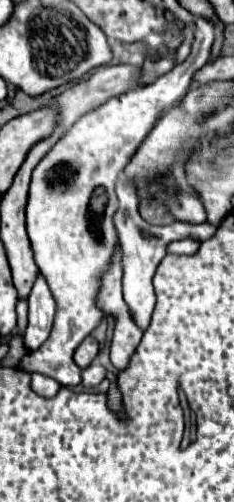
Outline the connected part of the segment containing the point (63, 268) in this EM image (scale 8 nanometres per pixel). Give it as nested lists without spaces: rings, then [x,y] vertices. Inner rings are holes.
[[[197,20],[193,50],[185,62],[177,64],[153,84],[115,96],[97,110],[81,116],[33,170],[29,202],[25,208],[26,229],[35,252],[35,262],[57,302],[57,312],[49,340],[45,340],[39,350],[26,353],[17,369],[41,372],[55,378],[61,386],[77,386],[81,382],[81,368],[73,362],[73,352],[81,340],[101,324],[101,320],[109,318],[101,308],[97,308],[97,296],[103,274],[109,270],[119,248],[113,224],[117,212],[113,182],[129,164],[139,144],[161,120],[165,110],[189,92],[193,72],[203,68],[211,58],[213,40],[215,24],[209,20]],[[97,188],[105,188],[105,194],[95,200],[99,210],[89,210]]]

